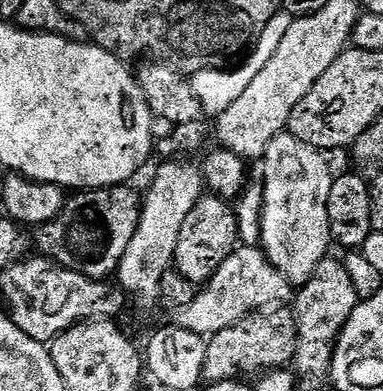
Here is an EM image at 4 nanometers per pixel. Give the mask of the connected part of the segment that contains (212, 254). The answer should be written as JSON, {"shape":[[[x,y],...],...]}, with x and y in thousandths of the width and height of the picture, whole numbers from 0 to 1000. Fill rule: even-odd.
{"shape":[[[530,499],[475,573],[452,685],[473,703],[483,703],[493,724],[527,734],[572,691],[577,673],[598,662],[598,652],[614,645],[624,624],[611,532],[595,517],[580,514],[574,504]]]}

